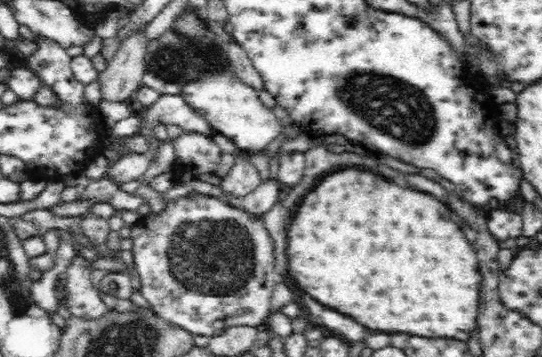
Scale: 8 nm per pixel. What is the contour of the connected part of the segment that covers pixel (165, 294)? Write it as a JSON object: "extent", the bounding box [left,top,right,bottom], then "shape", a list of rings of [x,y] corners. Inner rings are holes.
{"extent":[131,196,277,337],"shape":[[[197,196],[196,198],[179,198],[174,202],[167,202],[166,209],[161,214],[150,213],[147,217],[141,217],[139,221],[131,227],[131,239],[133,245],[134,269],[139,273],[141,280],[140,292],[143,297],[151,304],[161,317],[168,319],[171,323],[184,327],[192,334],[206,335],[207,337],[215,337],[221,335],[226,329],[233,326],[249,326],[257,327],[265,323],[269,314],[272,312],[273,306],[271,303],[273,285],[277,281],[273,265],[274,260],[274,243],[264,228],[264,224],[257,218],[247,217],[243,210],[230,206],[227,203],[221,202],[213,196]]]}

